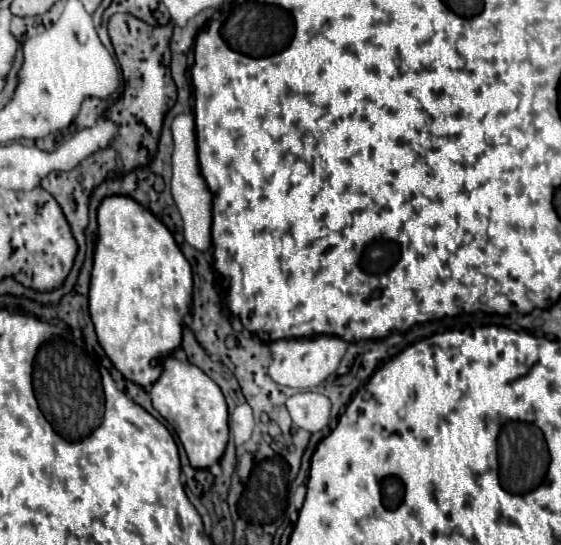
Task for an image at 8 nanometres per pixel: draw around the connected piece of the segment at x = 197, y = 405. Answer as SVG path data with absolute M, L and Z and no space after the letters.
M166 356L162 358L162 374L148 392L156 412L178 434L194 468L208 468L220 460L228 444L228 408L220 386L208 374L190 362Z

